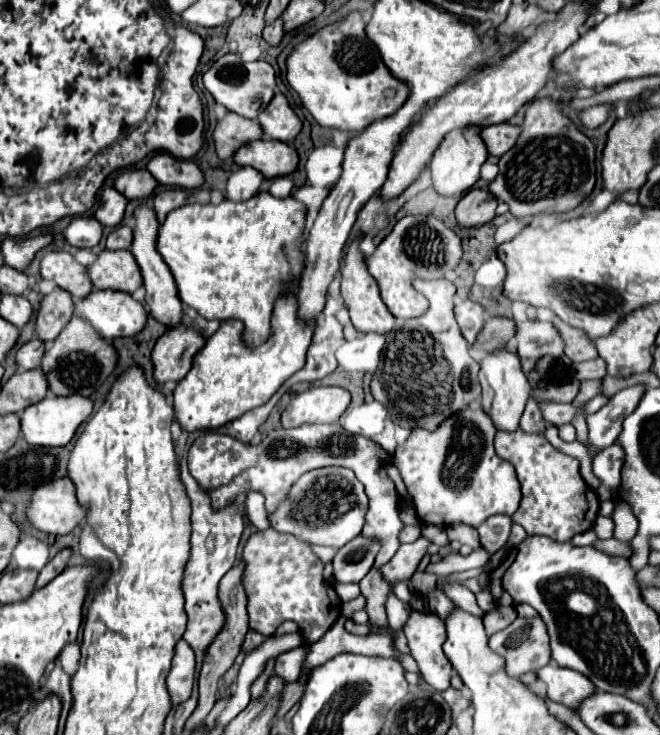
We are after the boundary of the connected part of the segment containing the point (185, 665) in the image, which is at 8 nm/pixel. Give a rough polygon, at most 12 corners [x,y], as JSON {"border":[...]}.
{"border":[[176,645],[168,691],[174,705],[190,697],[196,671],[194,651]]}

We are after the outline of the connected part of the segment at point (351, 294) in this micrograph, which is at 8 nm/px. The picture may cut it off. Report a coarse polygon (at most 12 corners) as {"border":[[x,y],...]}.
{"border":[[346,249],[340,289],[358,331],[388,333],[394,315],[380,299],[360,251]]}

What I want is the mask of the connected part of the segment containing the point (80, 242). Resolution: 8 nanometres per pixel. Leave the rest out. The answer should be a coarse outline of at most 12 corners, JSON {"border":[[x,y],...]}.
{"border":[[76,217],[64,229],[74,247],[94,247],[102,225],[94,217]]}

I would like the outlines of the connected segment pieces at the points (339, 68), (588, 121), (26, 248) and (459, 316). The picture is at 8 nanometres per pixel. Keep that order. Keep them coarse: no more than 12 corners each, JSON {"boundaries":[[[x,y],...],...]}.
{"boundaries":[[[362,15],[286,59],[322,127],[364,131],[408,99]],[[590,107],[580,113],[586,127],[600,127],[608,119],[608,107]],[[52,235],[34,239],[6,237],[2,255],[8,267],[24,271]],[[474,301],[454,307],[464,339],[472,345],[484,327],[486,309]]]}

